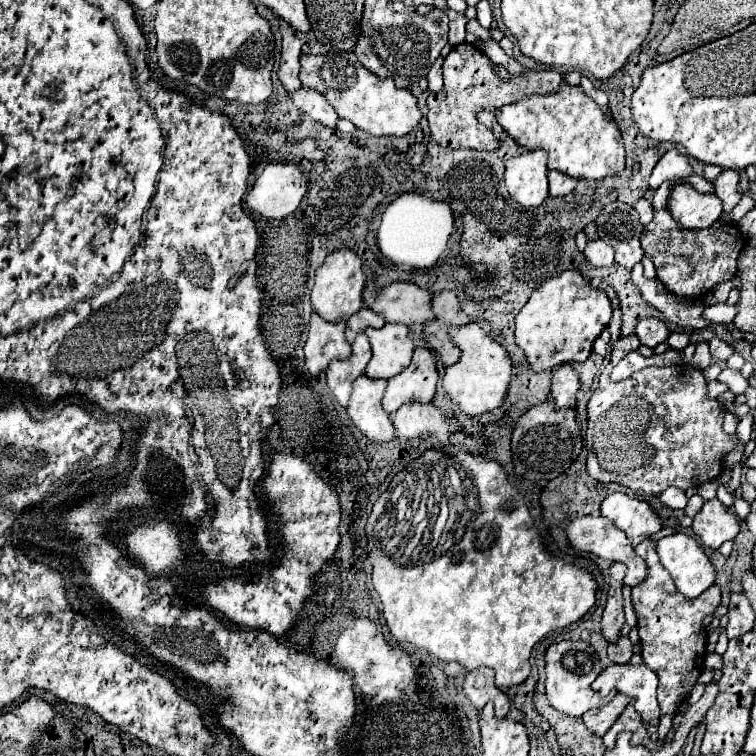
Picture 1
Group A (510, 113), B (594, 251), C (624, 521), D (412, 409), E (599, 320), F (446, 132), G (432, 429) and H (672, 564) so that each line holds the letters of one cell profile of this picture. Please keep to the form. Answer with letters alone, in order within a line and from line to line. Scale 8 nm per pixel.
A
B
C
D G
E
F
H

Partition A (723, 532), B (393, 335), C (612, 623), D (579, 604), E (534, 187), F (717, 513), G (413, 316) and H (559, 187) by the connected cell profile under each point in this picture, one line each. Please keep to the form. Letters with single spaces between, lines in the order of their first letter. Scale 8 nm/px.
A F
B
C
D
E
G
H

